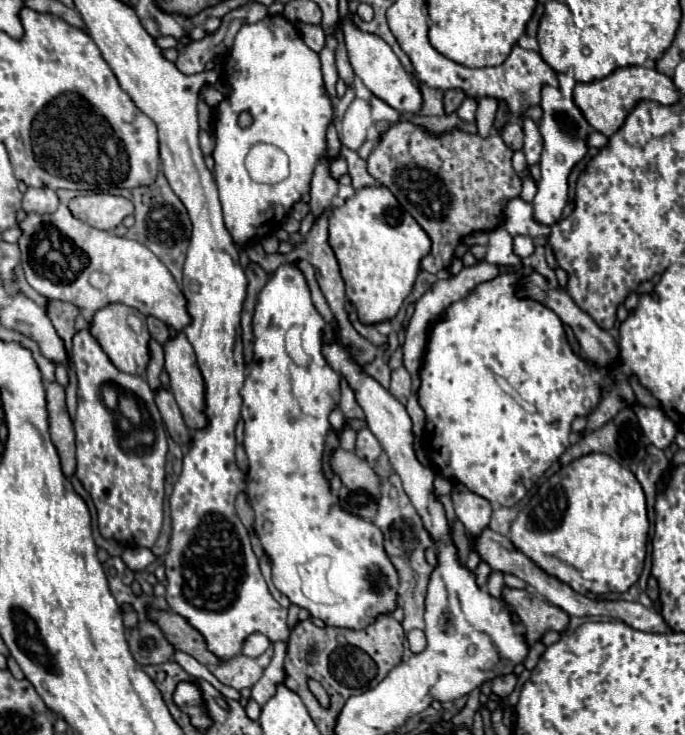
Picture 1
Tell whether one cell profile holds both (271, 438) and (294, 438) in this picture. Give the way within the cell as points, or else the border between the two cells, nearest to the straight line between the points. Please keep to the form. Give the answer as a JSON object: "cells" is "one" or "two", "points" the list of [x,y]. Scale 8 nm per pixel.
{"cells":"one","points":[[282,436]]}

